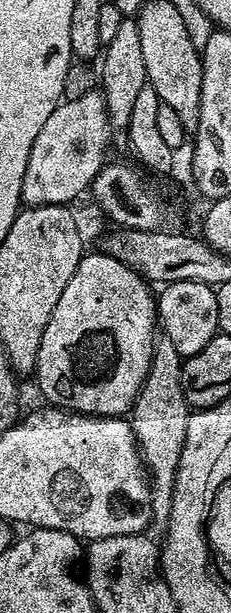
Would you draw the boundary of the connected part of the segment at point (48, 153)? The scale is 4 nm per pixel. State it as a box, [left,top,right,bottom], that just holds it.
[22,92,110,206]

